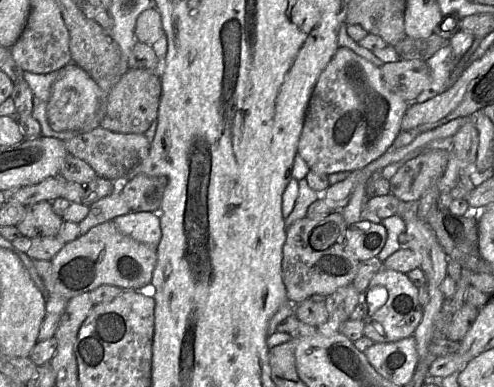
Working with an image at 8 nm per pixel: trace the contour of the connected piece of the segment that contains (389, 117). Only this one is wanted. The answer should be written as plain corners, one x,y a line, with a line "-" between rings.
339,47
311,94
297,153
315,173
361,170
393,145
408,107
409,103
388,88
379,67

